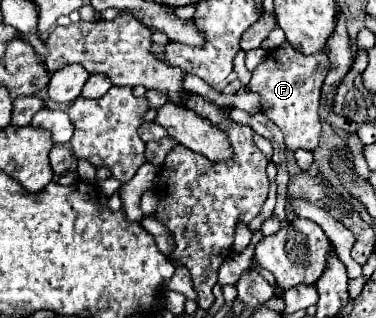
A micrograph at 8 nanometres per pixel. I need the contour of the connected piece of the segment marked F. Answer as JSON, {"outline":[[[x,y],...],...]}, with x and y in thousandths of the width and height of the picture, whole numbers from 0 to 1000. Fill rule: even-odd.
{"outline":[[[761,129],[739,154],[718,160],[702,198],[691,198],[670,223],[660,280],[691,299],[691,330],[697,330],[691,349],[745,399],[766,475],[787,475],[787,469],[835,475],[846,456],[851,399],[856,399],[846,362],[851,280],[862,267],[872,217],[878,217],[878,192],[862,154],[835,173],[809,173]]]}

